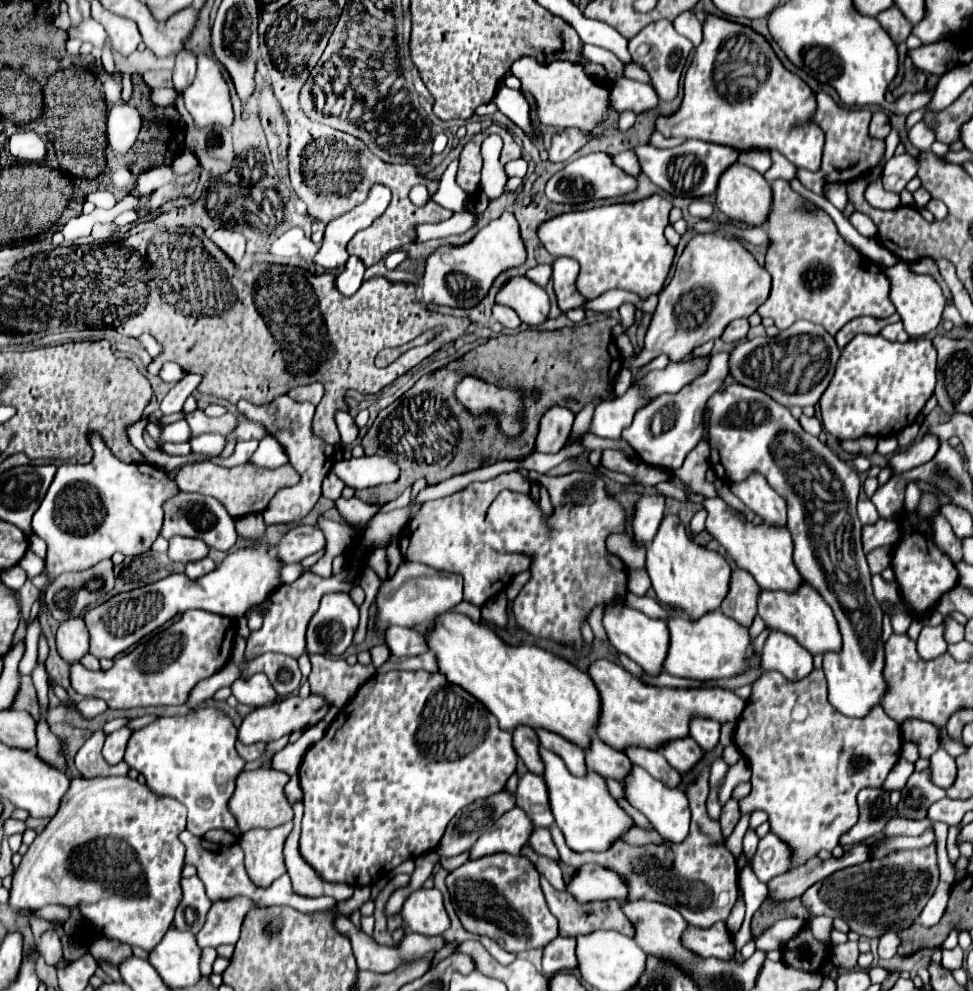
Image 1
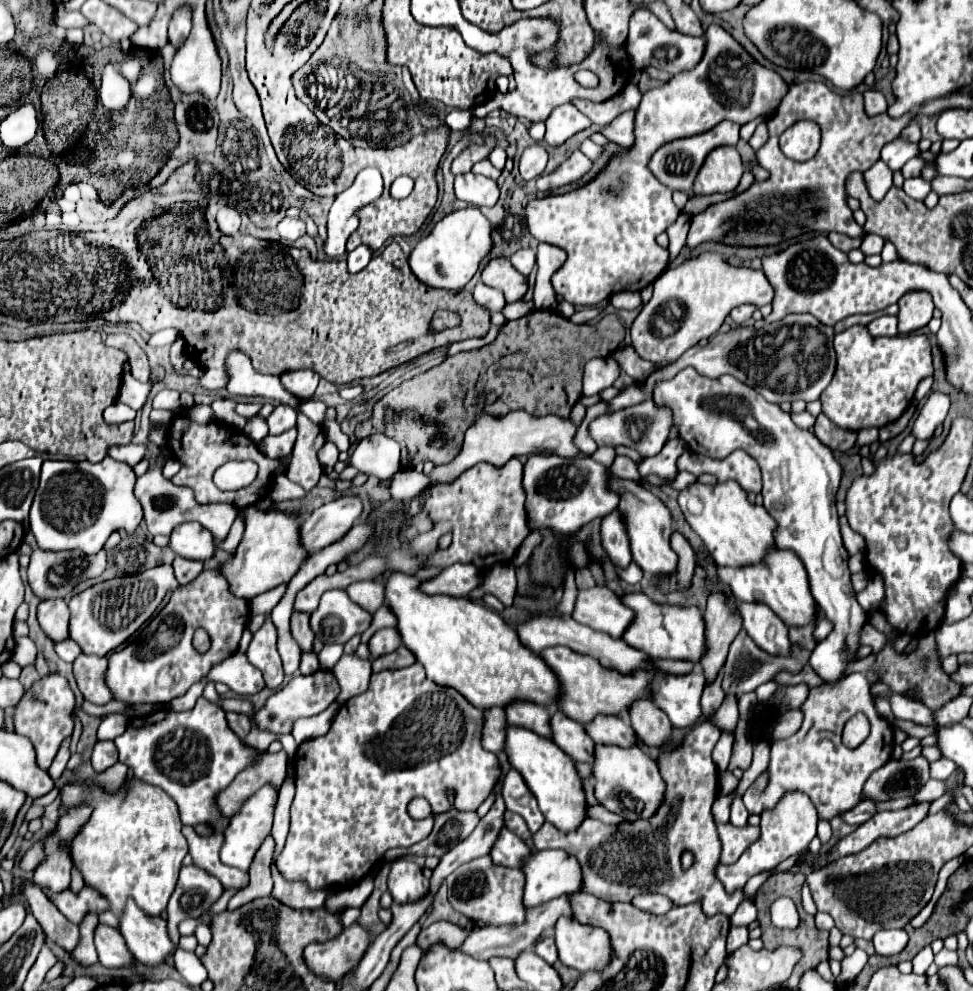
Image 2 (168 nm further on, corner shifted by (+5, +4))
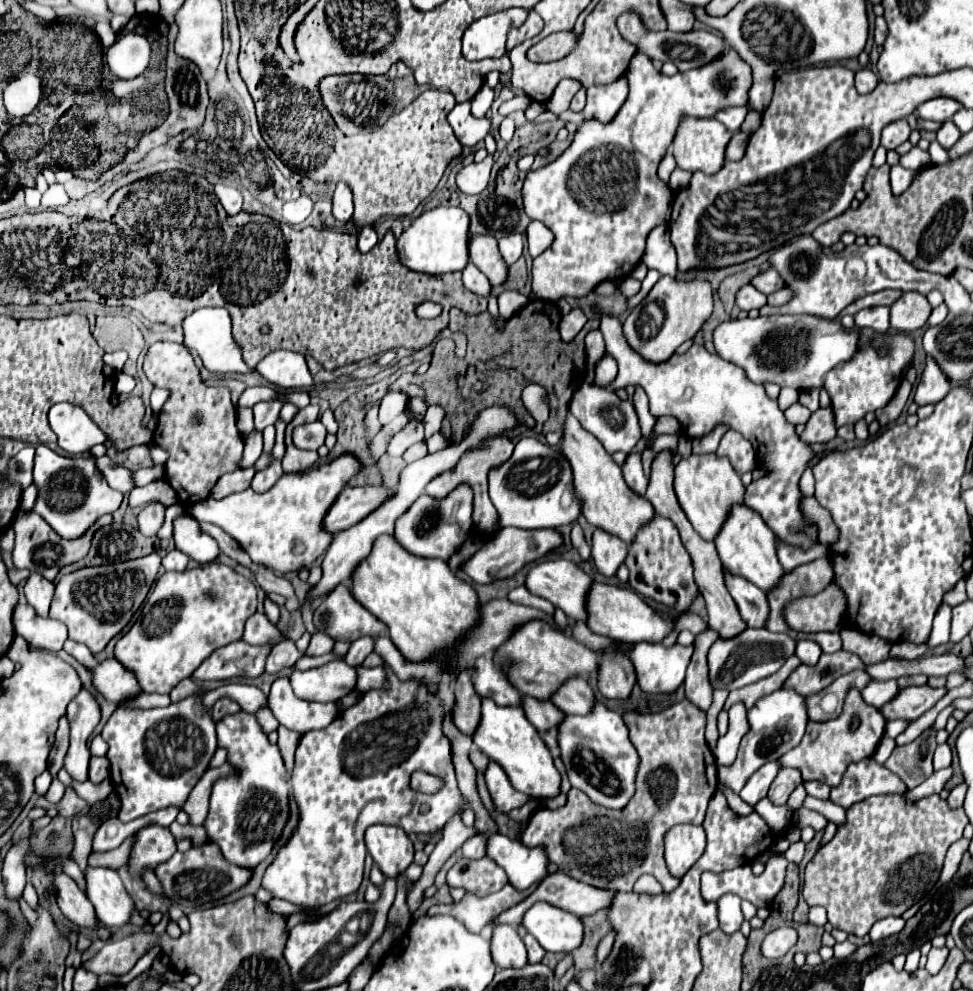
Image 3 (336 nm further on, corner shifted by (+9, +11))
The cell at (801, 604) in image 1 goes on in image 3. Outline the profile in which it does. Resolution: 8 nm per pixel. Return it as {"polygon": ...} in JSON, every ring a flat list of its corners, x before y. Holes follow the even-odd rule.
{"polygon":[[732,505,730,507,730,513,728,513,722,529,718,531,718,537,714,539,714,543,716,543,718,555,722,559,722,565,730,573,742,575,744,579,748,579,750,583,754,583,762,591,770,591,772,587,776,587,780,577,784,575,782,565,778,563,778,557,776,557,774,531,762,521,762,517,758,517,758,513,754,513,746,505]]}

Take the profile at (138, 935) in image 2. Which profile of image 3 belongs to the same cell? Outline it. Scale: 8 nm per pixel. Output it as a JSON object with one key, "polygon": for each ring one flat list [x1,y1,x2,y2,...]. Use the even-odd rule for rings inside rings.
{"polygon":[[88,867,84,871,84,879,86,897,94,905,94,913,98,919,112,929,130,925,134,901,126,893,118,873,106,867]]}

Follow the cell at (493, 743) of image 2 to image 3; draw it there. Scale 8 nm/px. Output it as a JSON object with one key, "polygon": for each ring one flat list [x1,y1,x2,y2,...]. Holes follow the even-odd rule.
{"polygon":[[462,671,456,677,452,689,454,689,454,699,456,699,452,721,462,733,472,735,472,731,476,729,480,721,480,697,472,687,470,673]]}

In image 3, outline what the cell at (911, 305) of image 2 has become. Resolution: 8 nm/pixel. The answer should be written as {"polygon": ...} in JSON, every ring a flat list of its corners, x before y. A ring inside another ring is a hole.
{"polygon":[[902,293,902,297,890,307,890,325,898,333,912,333,928,321,930,311,932,307,922,293]]}

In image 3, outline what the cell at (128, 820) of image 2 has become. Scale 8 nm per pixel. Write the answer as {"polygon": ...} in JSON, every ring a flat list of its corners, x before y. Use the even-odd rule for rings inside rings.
{"polygon":[[148,825,138,831,138,841,130,853,130,873,140,879,140,869,156,869,158,863,170,859,176,853,176,839,168,827]]}

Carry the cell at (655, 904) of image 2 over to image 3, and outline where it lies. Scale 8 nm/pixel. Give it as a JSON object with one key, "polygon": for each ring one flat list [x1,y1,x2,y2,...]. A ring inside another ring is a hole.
{"polygon":[[646,875,646,877,638,877,638,881,634,883,634,891,636,891,636,893,656,895,656,893,662,893,662,885,660,885,654,877]]}

